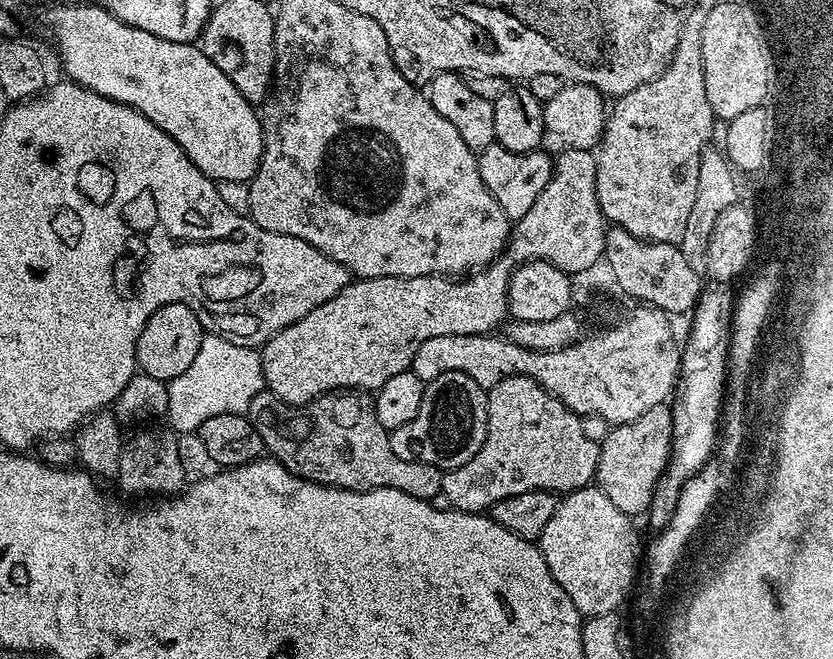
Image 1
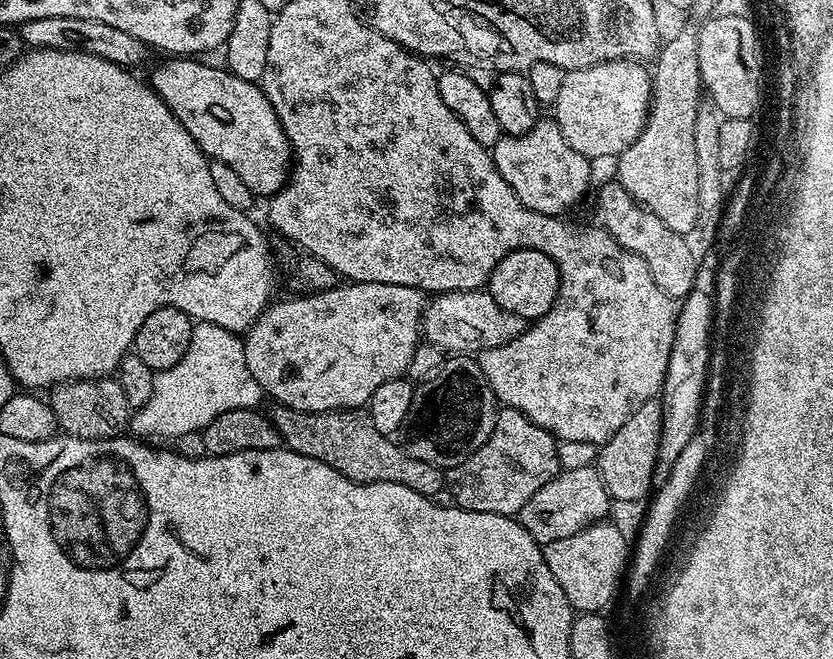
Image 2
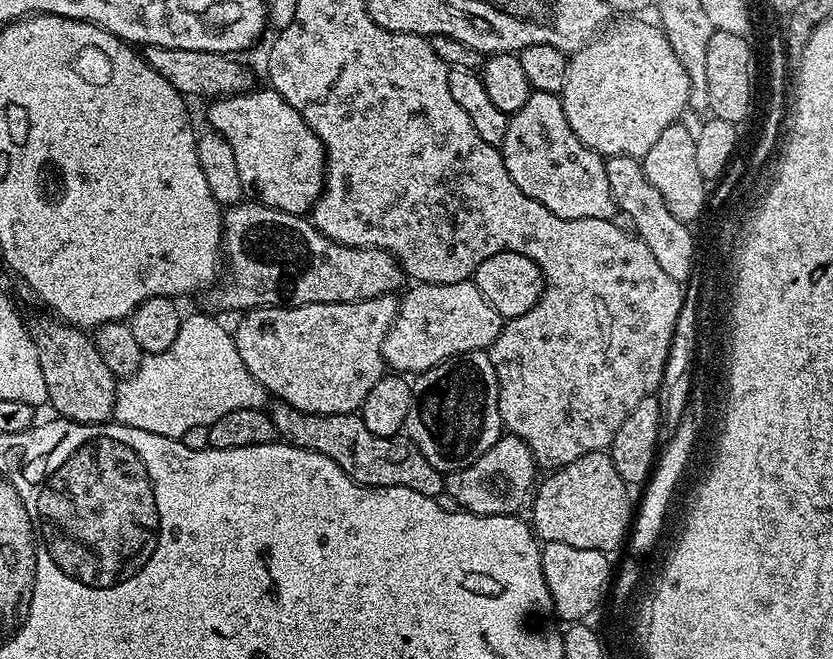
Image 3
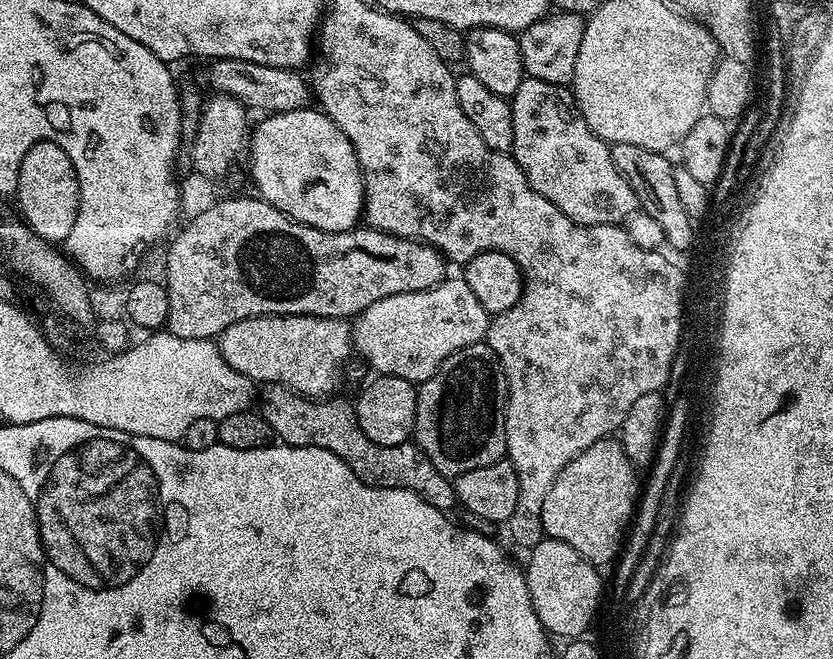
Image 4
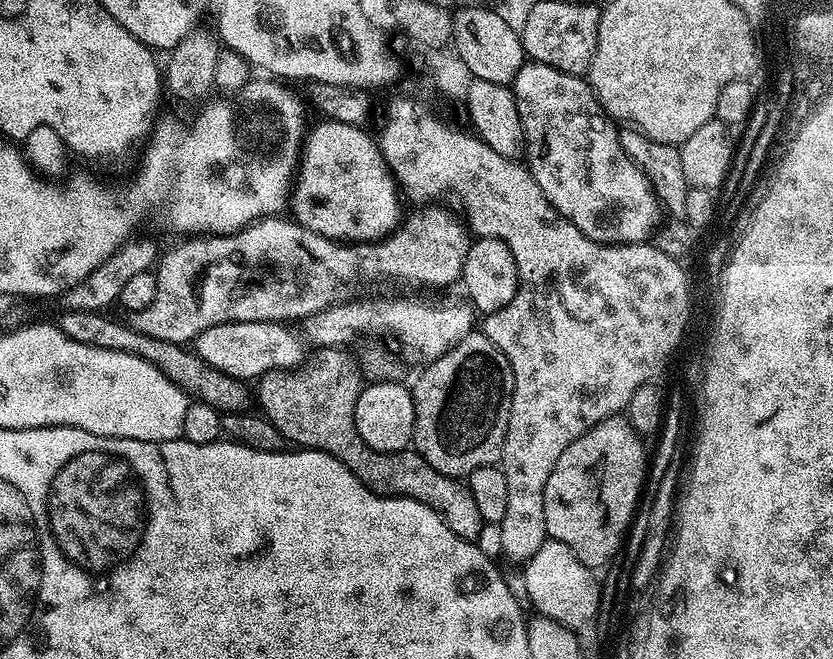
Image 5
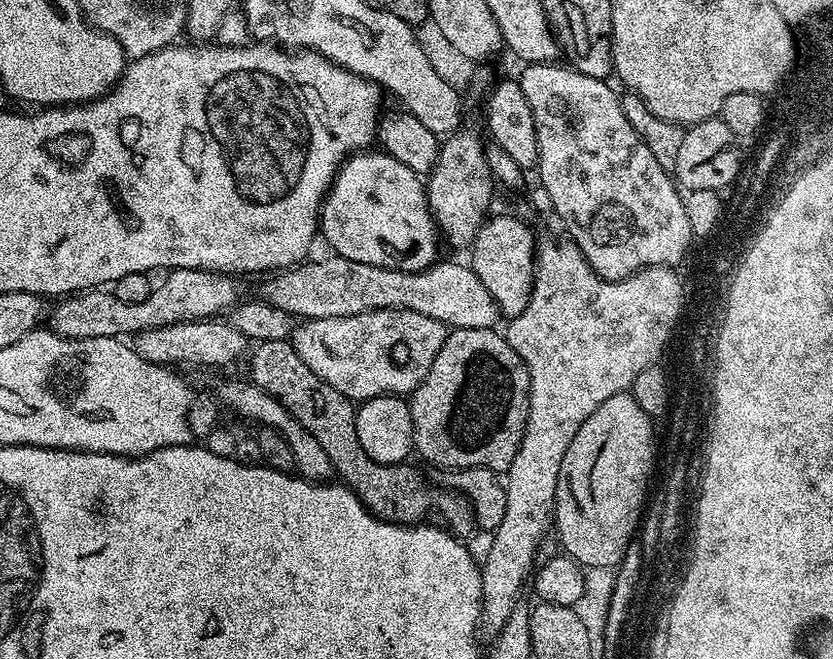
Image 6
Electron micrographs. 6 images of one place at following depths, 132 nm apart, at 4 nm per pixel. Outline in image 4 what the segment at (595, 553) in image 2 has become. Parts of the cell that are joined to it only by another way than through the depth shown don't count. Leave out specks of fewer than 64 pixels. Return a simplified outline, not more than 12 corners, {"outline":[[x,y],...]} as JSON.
{"outline":[[547,538],[527,556],[534,614],[583,637],[600,608],[597,565]]}

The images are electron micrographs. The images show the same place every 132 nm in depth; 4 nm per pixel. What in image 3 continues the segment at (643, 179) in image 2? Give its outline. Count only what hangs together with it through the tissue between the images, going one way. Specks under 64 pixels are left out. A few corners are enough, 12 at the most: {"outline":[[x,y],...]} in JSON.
{"outline":[[693,129],[662,130],[642,158],[646,178],[685,222],[706,212]]}

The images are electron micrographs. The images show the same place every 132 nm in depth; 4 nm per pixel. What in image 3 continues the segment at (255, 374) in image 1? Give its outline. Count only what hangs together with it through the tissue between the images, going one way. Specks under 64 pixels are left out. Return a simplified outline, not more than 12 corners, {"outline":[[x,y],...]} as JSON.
{"outline":[[214,317],[117,383],[114,420],[179,438],[266,393]]}

